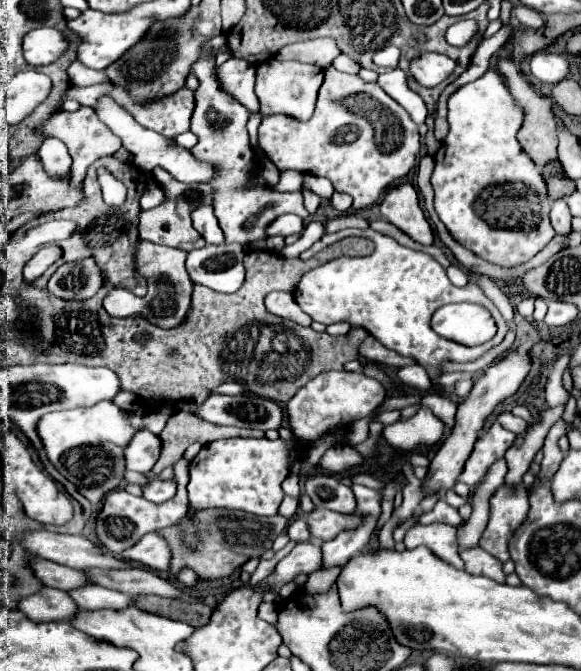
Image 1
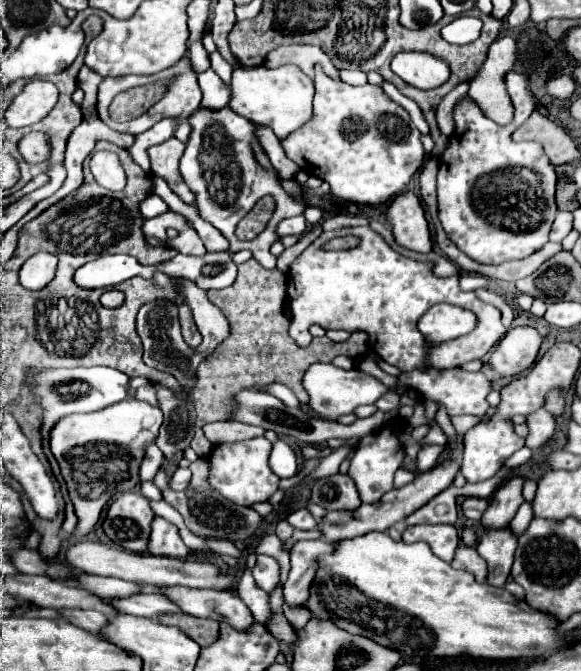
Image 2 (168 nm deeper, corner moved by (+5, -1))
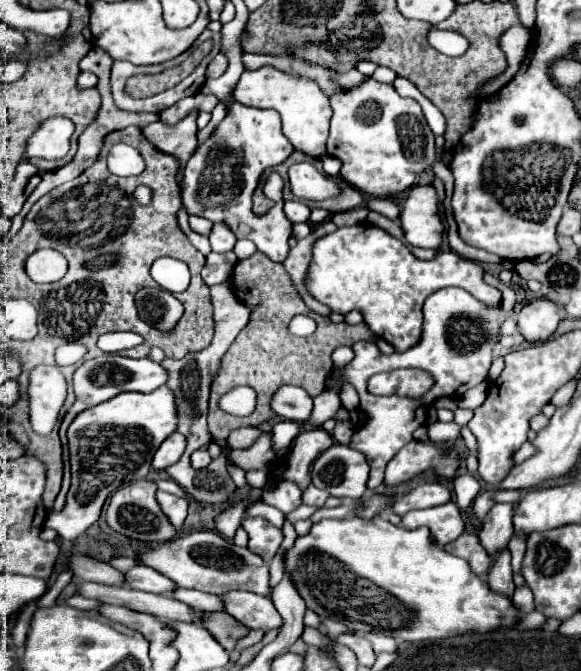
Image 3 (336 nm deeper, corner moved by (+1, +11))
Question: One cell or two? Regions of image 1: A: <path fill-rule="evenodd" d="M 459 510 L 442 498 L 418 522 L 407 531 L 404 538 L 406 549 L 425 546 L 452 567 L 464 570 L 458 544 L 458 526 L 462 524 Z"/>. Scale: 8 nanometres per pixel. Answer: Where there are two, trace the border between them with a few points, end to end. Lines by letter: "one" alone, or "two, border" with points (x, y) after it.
A: two, border (418, 522), (422, 524), (443, 522), (457, 527)

